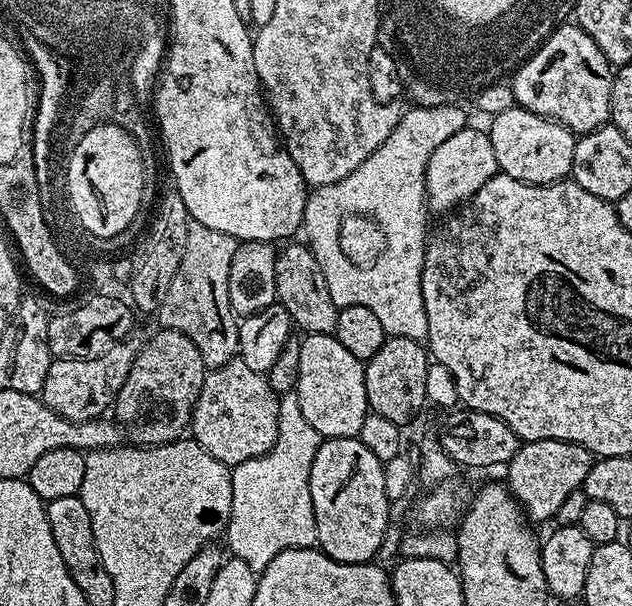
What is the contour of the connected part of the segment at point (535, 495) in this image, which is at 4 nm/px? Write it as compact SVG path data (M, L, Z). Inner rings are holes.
M536 440L522 442L509 465L505 467L505 481L529 521L534 524L546 522L557 515L560 504L571 492L576 492L584 484L584 476L588 476L592 455L583 446L564 440Z

